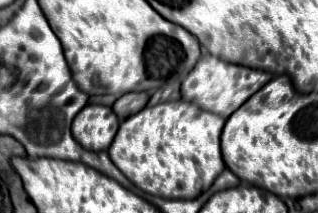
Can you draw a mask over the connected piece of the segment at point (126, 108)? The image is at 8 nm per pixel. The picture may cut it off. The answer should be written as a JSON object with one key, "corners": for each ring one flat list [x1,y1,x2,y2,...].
{"corners":[[129,92,129,94,123,94,121,98,115,100,113,104,113,112,117,114,119,120,125,120,127,116,139,112,149,100,149,92]]}

